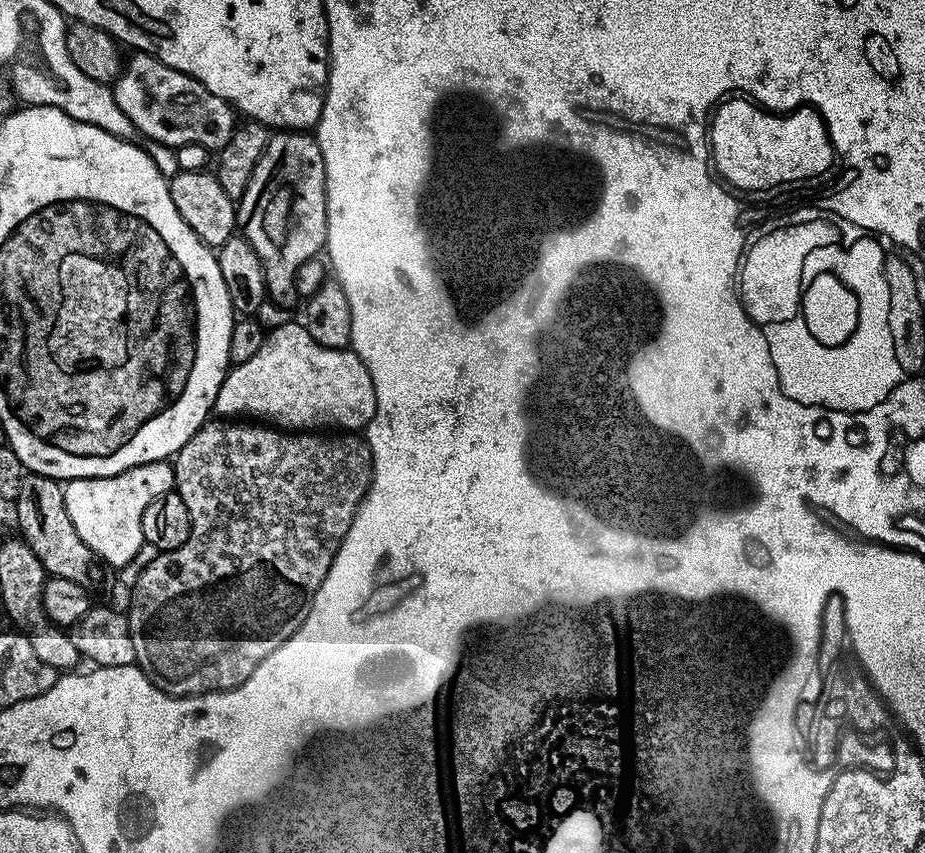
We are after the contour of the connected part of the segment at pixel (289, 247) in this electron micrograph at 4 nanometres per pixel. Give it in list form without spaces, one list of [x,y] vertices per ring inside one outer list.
[[[296,134],[293,140],[284,140],[281,144],[269,142],[264,151],[263,158],[258,162],[258,166],[254,170],[254,174],[250,178],[250,186],[246,190],[246,194],[238,202],[238,220],[242,225],[242,236],[248,239],[250,247],[256,251],[255,259],[258,261],[262,275],[264,277],[264,286],[269,297],[272,296],[276,300],[288,300],[292,296],[292,287],[296,284],[296,275],[300,272],[300,267],[307,262],[311,256],[321,255],[322,249],[328,243],[328,207],[326,206],[326,170],[324,169],[324,155],[320,152],[320,145],[315,139],[308,134]]]

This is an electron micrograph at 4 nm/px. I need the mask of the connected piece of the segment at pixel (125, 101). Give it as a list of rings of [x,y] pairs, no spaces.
[[[133,51],[131,55],[129,60],[127,57],[120,76],[114,82],[114,91],[122,114],[126,114],[130,122],[134,122],[139,132],[174,149],[187,144],[201,144],[209,150],[219,150],[226,146],[226,142],[230,142],[232,132],[238,126],[232,105],[210,94],[210,90],[206,90],[206,86],[202,86],[202,82],[198,82],[193,76],[166,66],[157,56],[138,51]]]

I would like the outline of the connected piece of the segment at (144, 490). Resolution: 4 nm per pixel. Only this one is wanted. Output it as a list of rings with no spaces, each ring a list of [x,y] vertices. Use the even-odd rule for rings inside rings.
[[[168,460],[136,464],[116,476],[95,476],[89,480],[69,480],[63,485],[66,514],[78,530],[78,538],[105,565],[128,564],[145,547],[142,514],[154,498],[173,491],[176,469]]]

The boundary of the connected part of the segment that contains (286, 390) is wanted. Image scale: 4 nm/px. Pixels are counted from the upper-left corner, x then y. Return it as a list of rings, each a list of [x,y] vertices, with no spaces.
[[[296,322],[296,324],[280,324],[273,332],[271,329],[265,335],[262,347],[258,349],[258,354],[254,354],[254,358],[229,367],[228,373],[224,376],[221,389],[218,390],[215,411],[224,418],[240,418],[243,417],[240,416],[243,412],[260,414],[261,418],[264,419],[261,421],[271,421],[273,425],[279,426],[284,430],[364,430],[367,429],[368,423],[376,416],[376,391],[366,366],[360,361],[360,357],[355,352],[348,348],[327,348],[318,342],[314,342],[314,338],[310,338],[310,334],[305,330],[303,323]]]

